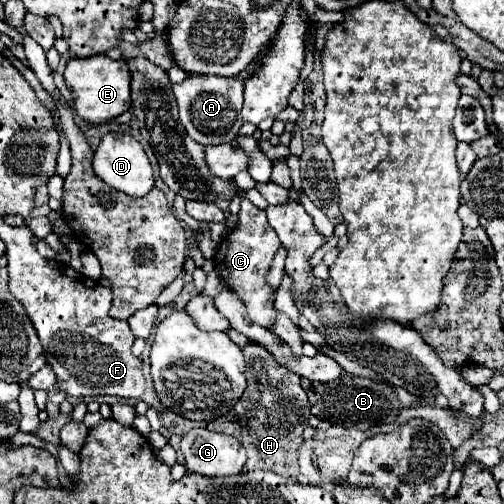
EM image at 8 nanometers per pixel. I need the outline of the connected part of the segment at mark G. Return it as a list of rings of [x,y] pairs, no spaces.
[[[205,428],[191,430],[179,444],[189,472],[205,476],[231,476],[245,466],[243,444],[227,434],[209,432]]]

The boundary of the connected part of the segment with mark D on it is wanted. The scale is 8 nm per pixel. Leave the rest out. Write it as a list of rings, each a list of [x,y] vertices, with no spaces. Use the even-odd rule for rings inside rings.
[[[111,132],[111,134],[103,136],[103,140],[95,152],[93,170],[105,184],[109,184],[111,188],[125,192],[133,198],[145,196],[153,188],[153,182],[155,182],[153,168],[151,168],[151,162],[147,158],[143,146],[127,132]]]

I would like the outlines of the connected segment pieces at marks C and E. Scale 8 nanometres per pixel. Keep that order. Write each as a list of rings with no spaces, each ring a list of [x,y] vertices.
[[[247,198],[241,200],[241,210],[237,216],[239,216],[239,226],[237,226],[237,230],[229,232],[221,240],[221,246],[219,246],[217,258],[215,258],[215,266],[217,266],[217,272],[223,276],[225,284],[231,290],[235,290],[237,296],[247,306],[249,318],[255,324],[259,324],[267,330],[273,330],[273,318],[275,318],[277,310],[273,308],[271,294],[275,290],[269,288],[269,284],[265,282],[265,276],[269,272],[275,252],[281,248],[281,242],[279,242],[275,230],[269,226],[265,212],[259,210],[257,206],[253,206]]]
[[[105,54],[89,58],[73,58],[67,62],[63,76],[75,100],[75,110],[85,122],[91,124],[109,122],[131,108],[131,72],[125,60],[111,60]]]

